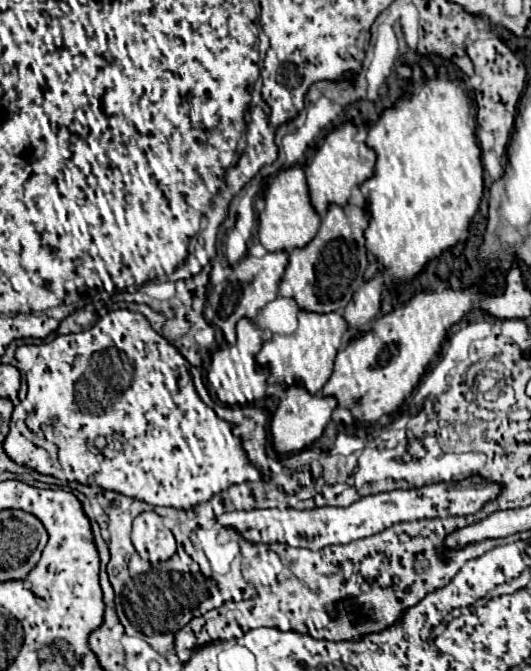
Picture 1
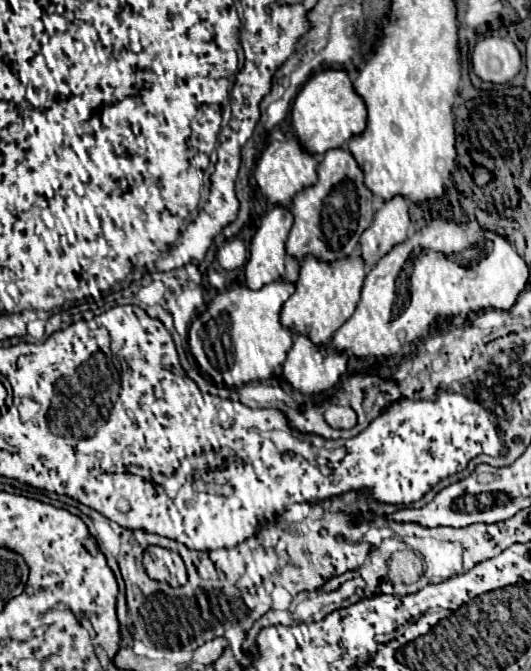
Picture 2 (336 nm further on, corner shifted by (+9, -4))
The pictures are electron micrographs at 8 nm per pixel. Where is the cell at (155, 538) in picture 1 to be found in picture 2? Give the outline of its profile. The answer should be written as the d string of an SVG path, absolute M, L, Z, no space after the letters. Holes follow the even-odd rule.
M150 546L142 554L144 568L152 580L166 582L170 586L184 586L188 582L186 566L178 552L170 552L160 546Z

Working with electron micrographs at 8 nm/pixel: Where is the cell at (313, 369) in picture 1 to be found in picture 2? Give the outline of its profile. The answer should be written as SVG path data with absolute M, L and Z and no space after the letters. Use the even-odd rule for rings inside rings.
M360 254L344 258L344 262L320 262L318 258L304 258L296 292L286 300L282 308L282 324L296 334L308 336L314 344L326 344L330 336L352 316L356 302L360 300L362 282L366 276L366 262Z

